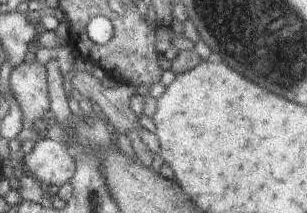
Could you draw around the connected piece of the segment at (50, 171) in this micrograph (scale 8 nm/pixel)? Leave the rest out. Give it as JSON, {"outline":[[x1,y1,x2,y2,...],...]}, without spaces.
{"outline":[[45,138,36,143,33,151,20,156,26,172,37,176,48,187,69,183,77,173,77,163,71,147,65,141]]}

